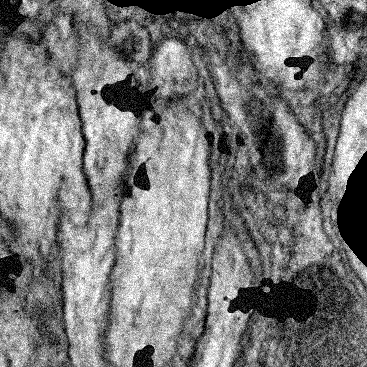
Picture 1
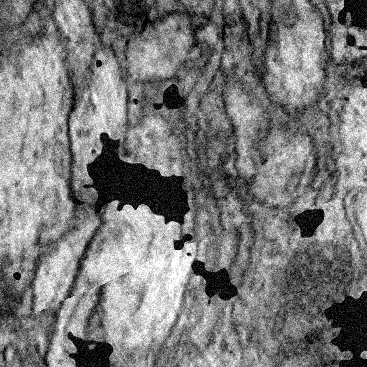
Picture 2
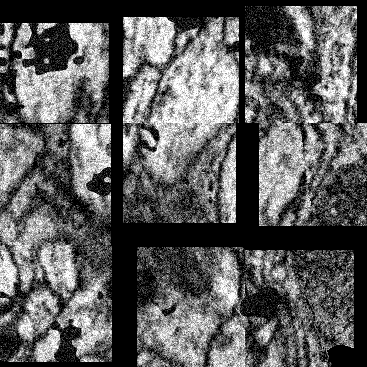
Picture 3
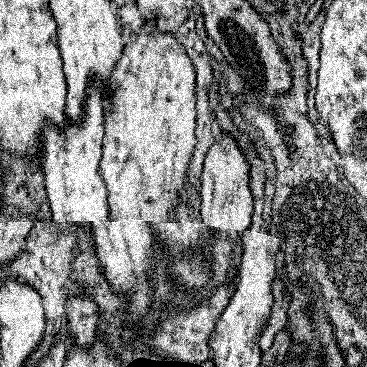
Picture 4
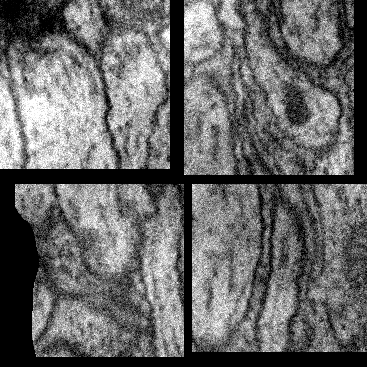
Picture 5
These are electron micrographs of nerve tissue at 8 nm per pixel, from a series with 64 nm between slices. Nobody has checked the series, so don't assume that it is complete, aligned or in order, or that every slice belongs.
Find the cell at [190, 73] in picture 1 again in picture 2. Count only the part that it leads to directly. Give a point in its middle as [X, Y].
[160, 50]

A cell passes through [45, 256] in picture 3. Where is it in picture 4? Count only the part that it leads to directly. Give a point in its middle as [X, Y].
[82, 314]

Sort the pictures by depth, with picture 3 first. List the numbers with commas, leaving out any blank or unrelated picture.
3, 4, 1, 5, 2

